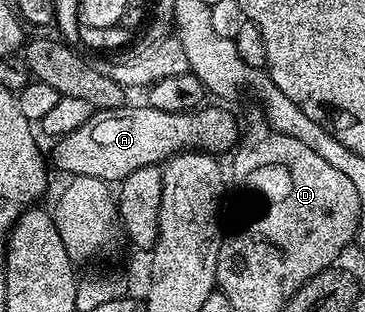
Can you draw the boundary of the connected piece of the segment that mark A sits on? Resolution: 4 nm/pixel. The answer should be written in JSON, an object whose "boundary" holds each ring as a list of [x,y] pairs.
{"boundary":[[[126,105],[120,111],[94,117],[54,142],[57,144],[53,147],[53,159],[51,155],[52,166],[66,171],[69,177],[99,177],[99,181],[117,185],[135,173],[135,169],[156,167],[182,152],[194,149],[208,153],[228,152],[239,139],[237,123],[231,112],[209,106],[202,106],[196,111],[167,113],[148,105]]]}

